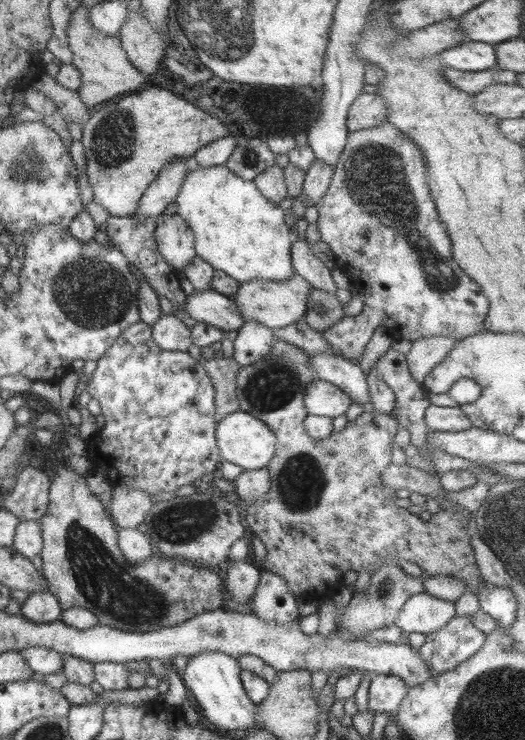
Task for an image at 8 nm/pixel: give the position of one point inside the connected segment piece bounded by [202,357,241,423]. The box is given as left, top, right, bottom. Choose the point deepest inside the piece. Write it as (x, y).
(222, 371)

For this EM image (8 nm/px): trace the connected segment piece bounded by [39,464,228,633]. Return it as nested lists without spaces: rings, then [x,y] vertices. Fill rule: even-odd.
[[[56,464],[56,466],[54,466],[54,472],[56,475],[54,476],[54,480],[50,480],[46,515],[39,520],[43,539],[43,550],[40,555],[44,562],[42,565],[42,574],[47,581],[49,590],[58,597],[58,602],[60,603],[60,607],[62,607],[62,611],[67,608],[82,607],[88,609],[92,614],[95,614],[102,625],[110,626],[110,628],[127,633],[145,633],[156,630],[156,628],[160,628],[160,626],[176,626],[177,624],[186,622],[186,620],[190,620],[190,618],[198,614],[204,614],[204,612],[212,612],[223,608],[222,602],[224,602],[224,596],[228,593],[225,589],[224,582],[222,582],[222,578],[220,578],[220,574],[218,574],[215,568],[193,565],[183,560],[164,558],[158,555],[155,555],[151,559],[147,559],[142,564],[130,563],[122,555],[118,547],[118,532],[120,529],[117,527],[117,523],[111,518],[108,508],[104,508],[98,496],[90,490],[85,480],[85,475],[80,475],[76,473],[74,469],[62,466],[62,464]]]

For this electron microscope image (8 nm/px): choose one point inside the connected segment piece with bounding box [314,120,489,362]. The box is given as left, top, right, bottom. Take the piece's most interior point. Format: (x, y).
(378, 217)

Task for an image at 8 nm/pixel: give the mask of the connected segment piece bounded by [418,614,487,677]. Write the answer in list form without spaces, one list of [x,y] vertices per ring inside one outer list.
[[[455,614],[440,630],[428,633],[419,656],[430,668],[432,677],[454,670],[482,648],[487,634],[472,622],[472,616]]]

